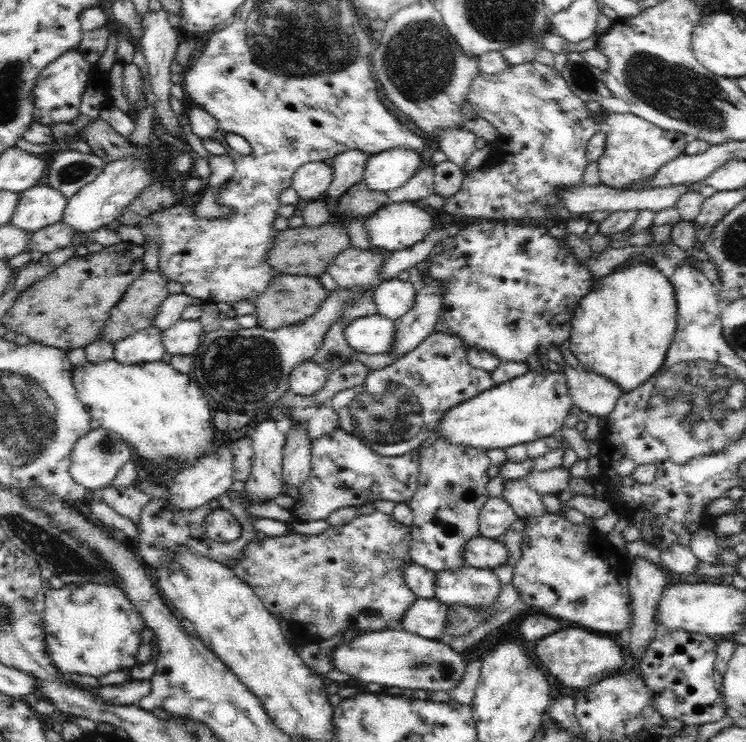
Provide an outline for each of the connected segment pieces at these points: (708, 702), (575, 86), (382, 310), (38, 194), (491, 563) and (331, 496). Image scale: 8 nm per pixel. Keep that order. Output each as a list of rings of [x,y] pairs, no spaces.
[[[661,630],[644,652],[638,668],[652,695],[654,709],[666,720],[674,718],[688,726],[703,725],[718,722],[729,712],[715,682],[714,650],[716,639],[706,634]]]
[[[570,53],[566,57],[566,66],[561,72],[567,88],[580,99],[580,101],[598,102],[604,108],[603,112],[615,111],[622,114],[630,113],[629,106],[618,99],[605,83],[604,73],[588,64],[581,53]]]
[[[397,278],[382,282],[373,292],[373,304],[376,313],[387,320],[396,321],[415,304],[416,292],[410,282],[401,282]]]
[[[39,183],[18,193],[16,210],[12,212],[8,225],[28,233],[28,236],[47,226],[60,222],[67,198],[50,188],[50,185]]]
[[[472,538],[462,548],[464,564],[474,568],[493,569],[504,565],[506,560],[506,547],[495,539]]]
[[[336,428],[311,442],[311,470],[308,480],[299,488],[300,498],[292,508],[293,515],[304,523],[326,520],[338,508],[359,508],[378,500],[408,505],[418,486],[418,460],[417,448],[402,456],[380,456],[355,436]]]

